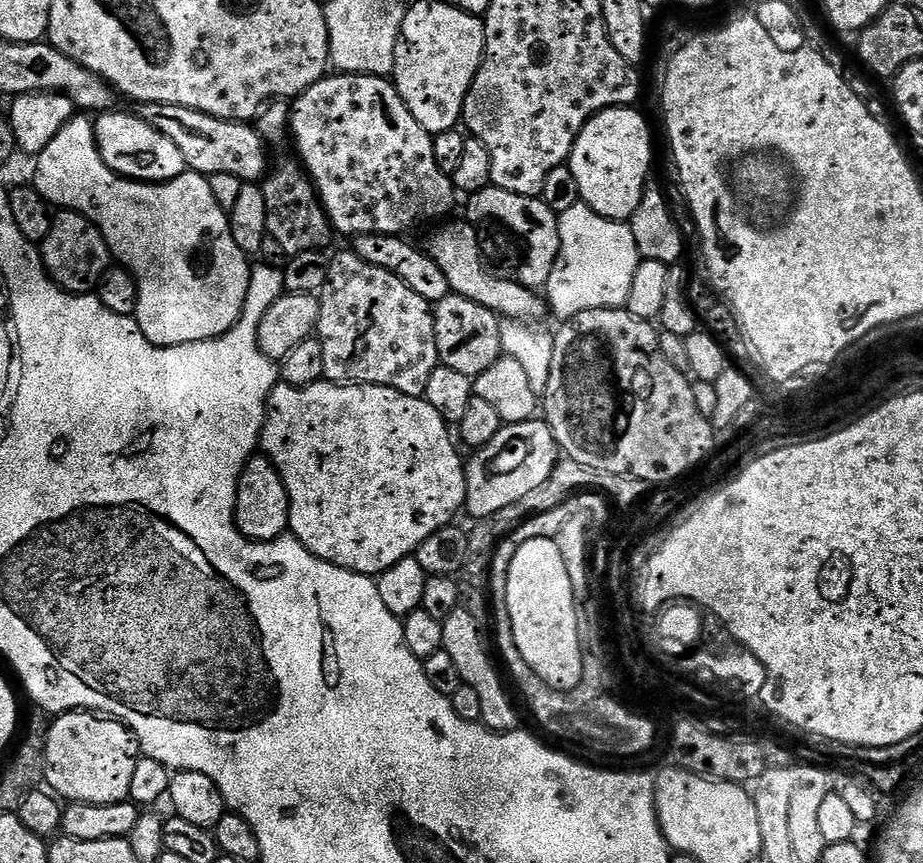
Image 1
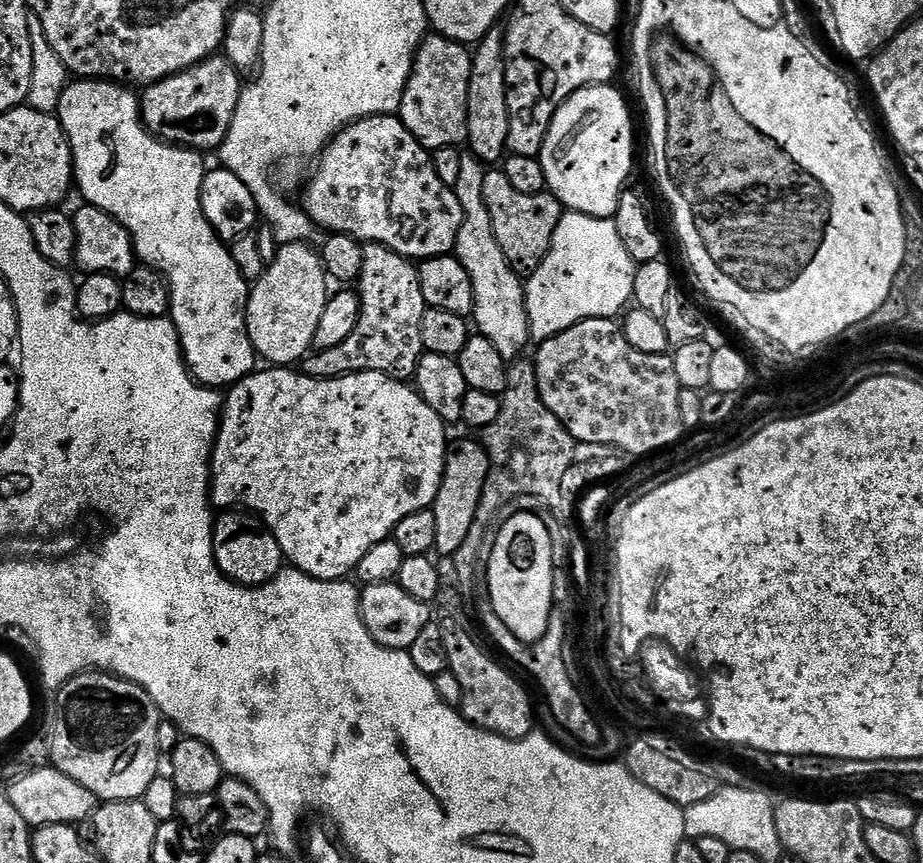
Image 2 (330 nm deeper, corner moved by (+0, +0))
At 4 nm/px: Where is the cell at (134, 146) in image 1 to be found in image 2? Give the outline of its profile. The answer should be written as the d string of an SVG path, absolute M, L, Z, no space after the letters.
M223 55L209 56L193 68L147 85L144 96L142 92L139 97L140 118L149 132L166 144L193 150L219 149L238 106L242 91L240 80L241 73Z

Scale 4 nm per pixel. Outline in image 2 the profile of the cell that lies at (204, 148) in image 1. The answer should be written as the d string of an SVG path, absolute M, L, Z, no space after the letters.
M399 115L367 116L347 124L320 153L315 168L302 207L319 228L332 234L341 232L361 242L381 244L416 262L429 260L431 256L446 256L455 249L458 230L464 221L462 206L455 191L438 178L432 152L406 130Z

